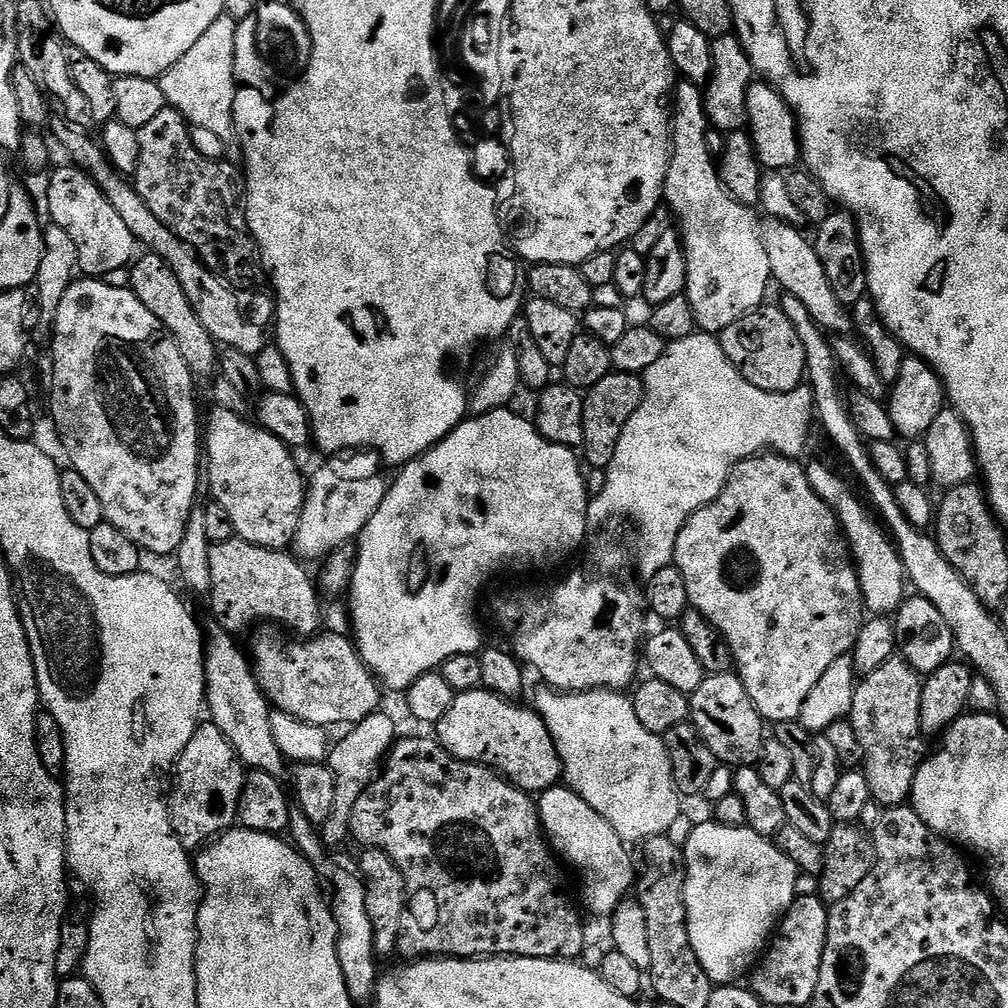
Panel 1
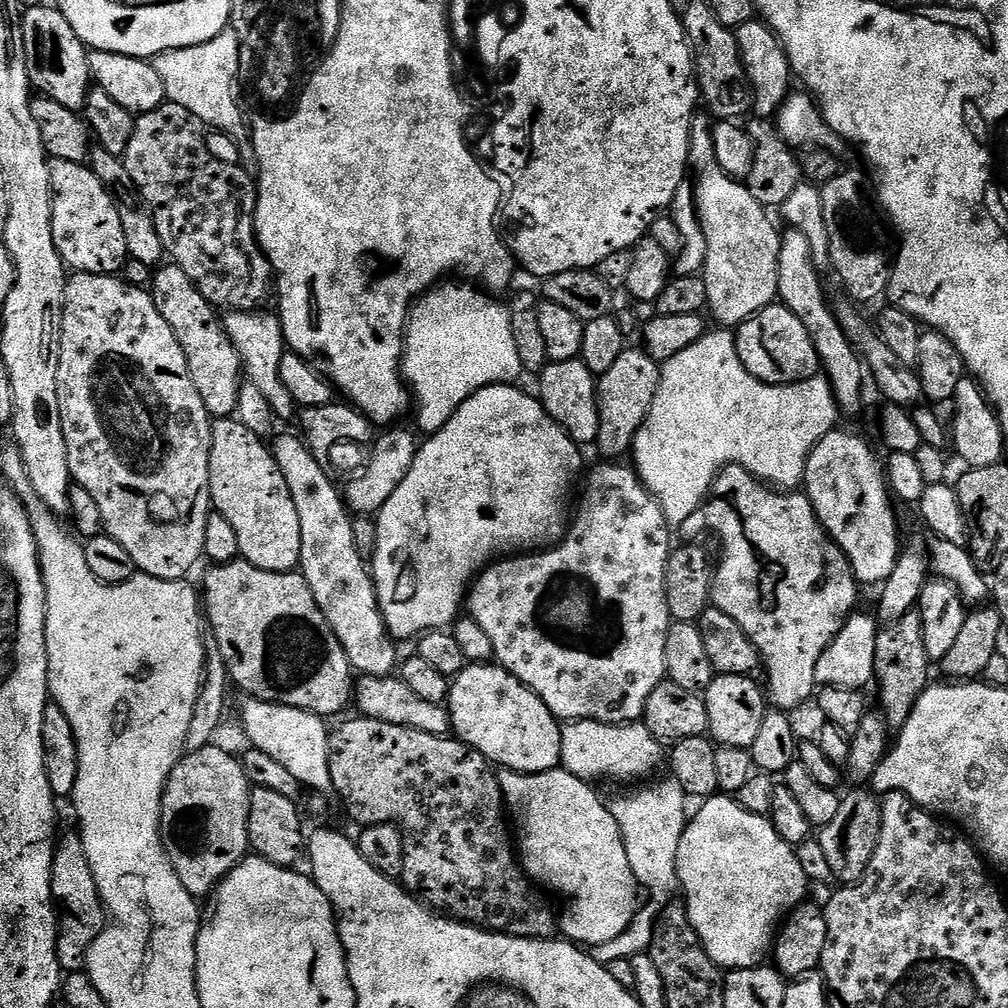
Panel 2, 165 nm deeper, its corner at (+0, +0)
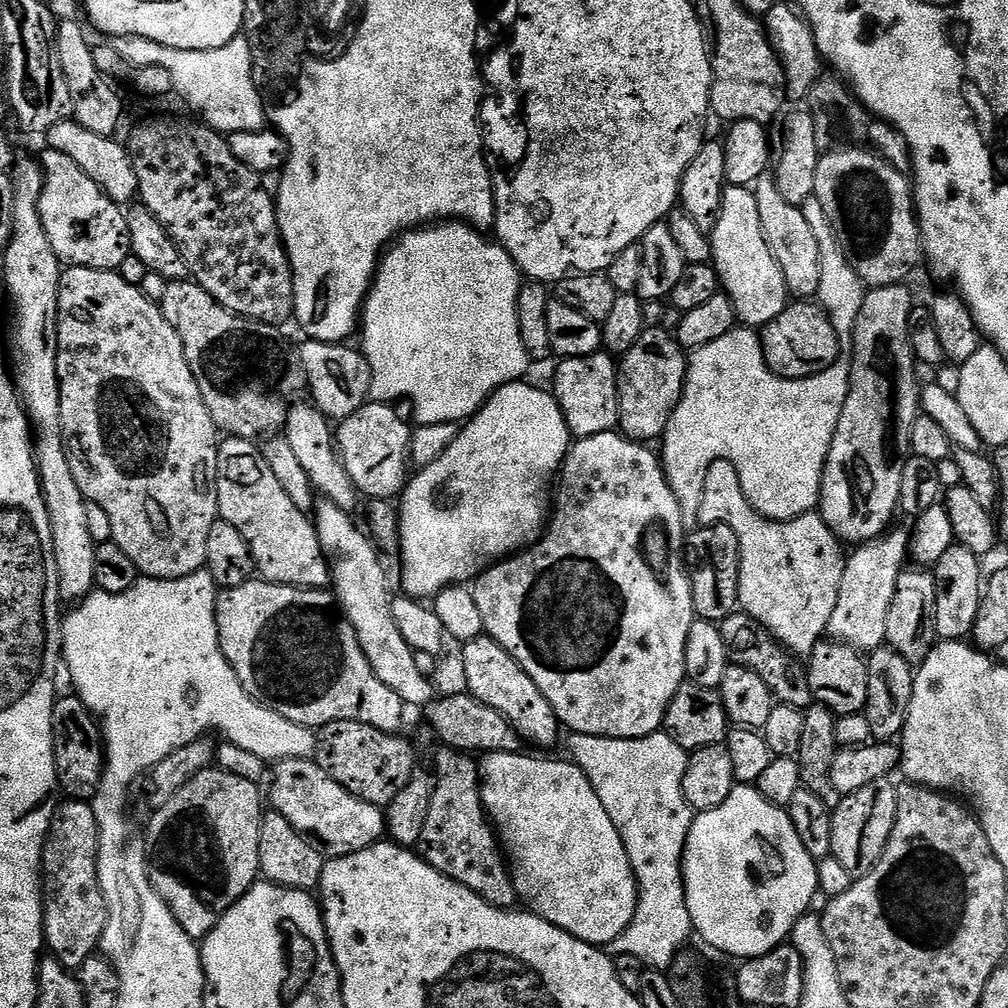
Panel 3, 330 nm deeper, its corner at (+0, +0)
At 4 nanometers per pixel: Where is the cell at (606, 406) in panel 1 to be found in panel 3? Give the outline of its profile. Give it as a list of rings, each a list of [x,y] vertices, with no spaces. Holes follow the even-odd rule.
[[[645,328],[618,364],[619,431],[632,440],[659,441],[684,393],[689,357],[675,335],[664,328]]]

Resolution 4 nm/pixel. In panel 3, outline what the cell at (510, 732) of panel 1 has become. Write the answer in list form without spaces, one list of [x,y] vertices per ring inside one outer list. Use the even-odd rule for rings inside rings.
[[[482,635],[467,641],[464,648],[464,680],[468,683],[467,691],[475,700],[480,700],[486,706],[498,710],[506,722],[520,736],[521,741],[537,744],[540,748],[548,748],[556,740],[556,735],[562,732],[562,725],[556,719],[550,702],[534,686],[530,674],[518,666],[518,662],[498,642],[494,642],[488,635]]]

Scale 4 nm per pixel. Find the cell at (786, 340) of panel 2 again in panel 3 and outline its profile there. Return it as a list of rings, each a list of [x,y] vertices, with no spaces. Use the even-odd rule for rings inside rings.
[[[816,302],[789,303],[788,308],[778,314],[778,318],[774,318],[774,322],[764,325],[758,339],[769,372],[787,380],[816,376],[842,356],[842,341],[836,333],[836,325],[828,321],[823,307]]]

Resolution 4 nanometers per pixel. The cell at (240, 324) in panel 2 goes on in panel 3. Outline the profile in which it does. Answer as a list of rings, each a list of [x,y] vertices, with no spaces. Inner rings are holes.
[[[311,402],[293,403],[288,409],[288,417],[282,432],[288,437],[290,446],[298,457],[298,463],[304,467],[306,474],[310,474],[310,482],[317,493],[330,502],[334,502],[334,506],[338,506],[344,512],[355,513],[358,485],[352,481],[344,461],[340,459],[334,428],[328,417],[323,416]]]

